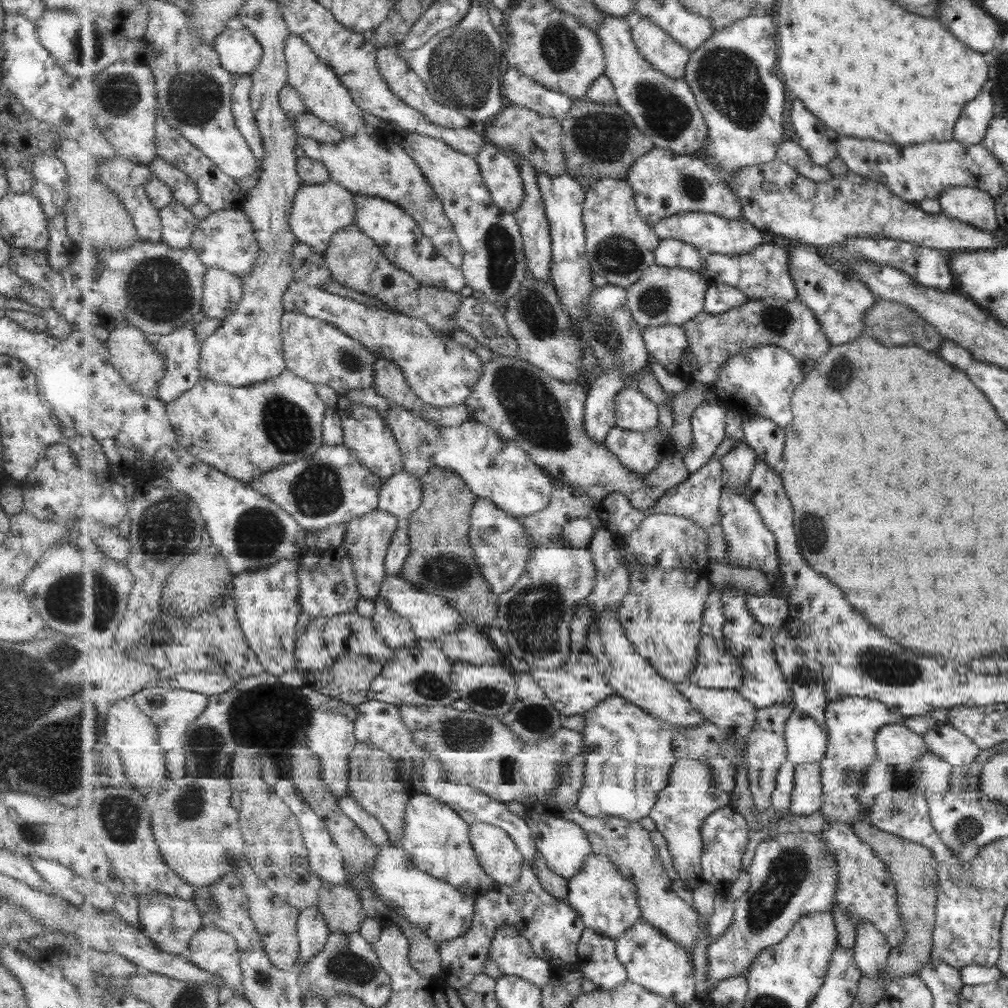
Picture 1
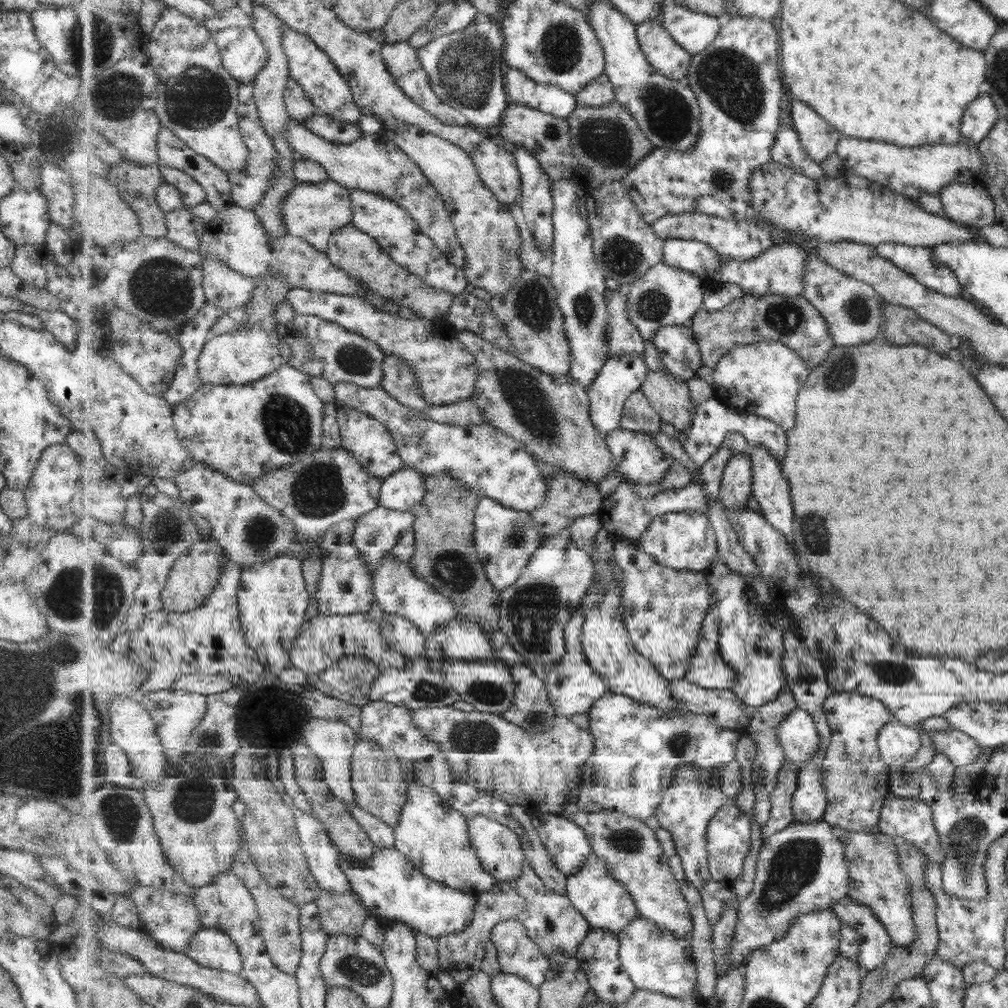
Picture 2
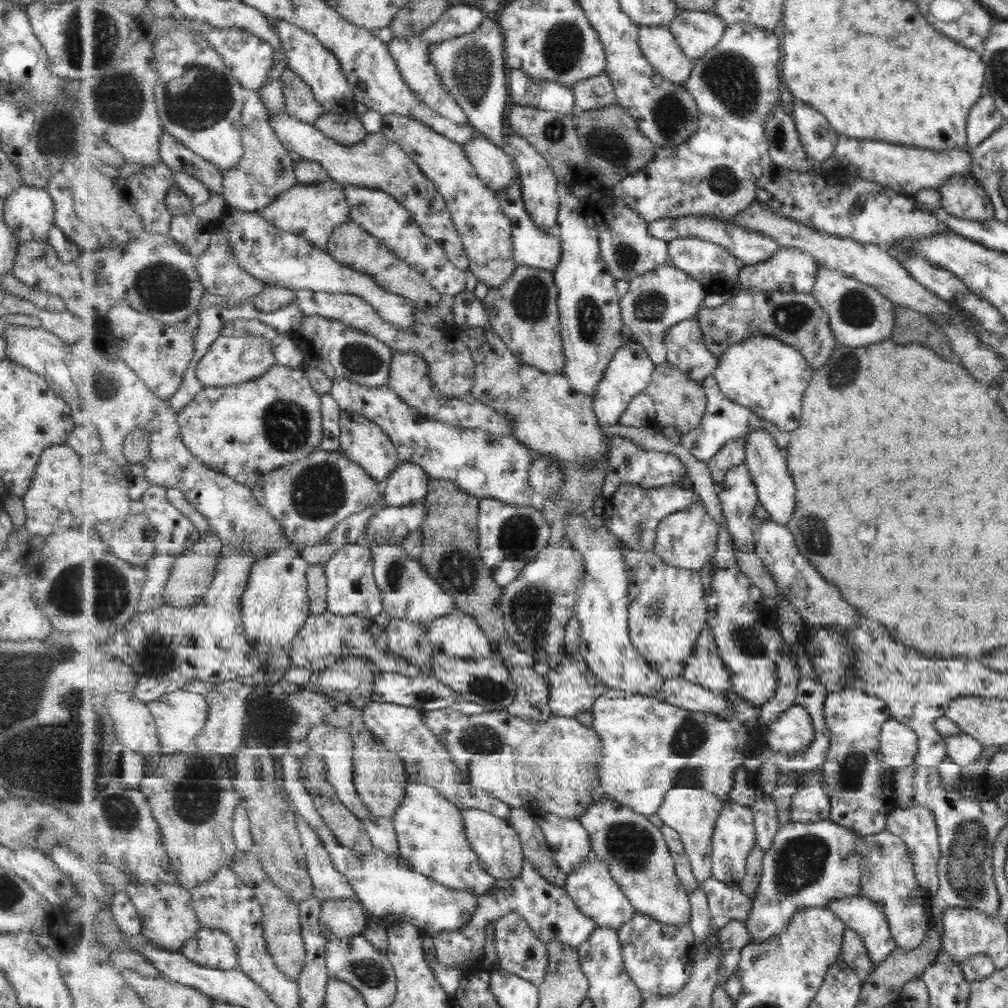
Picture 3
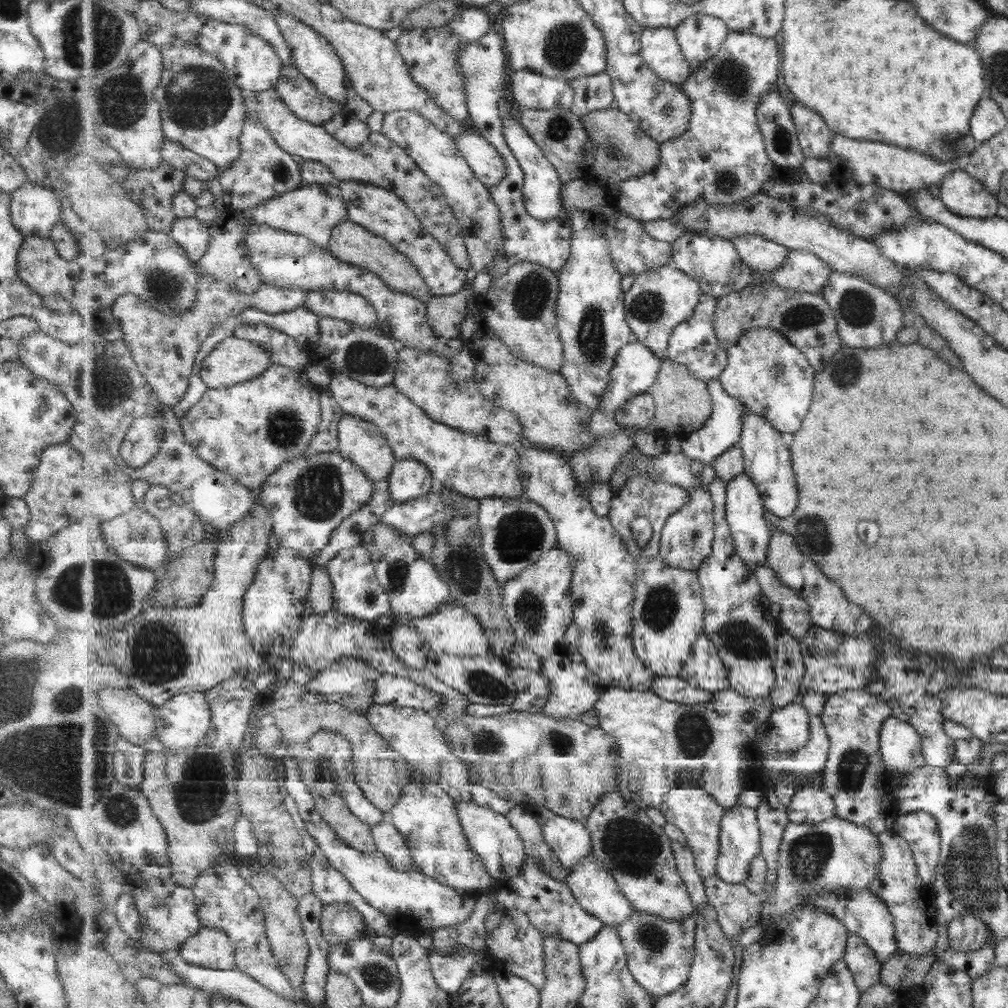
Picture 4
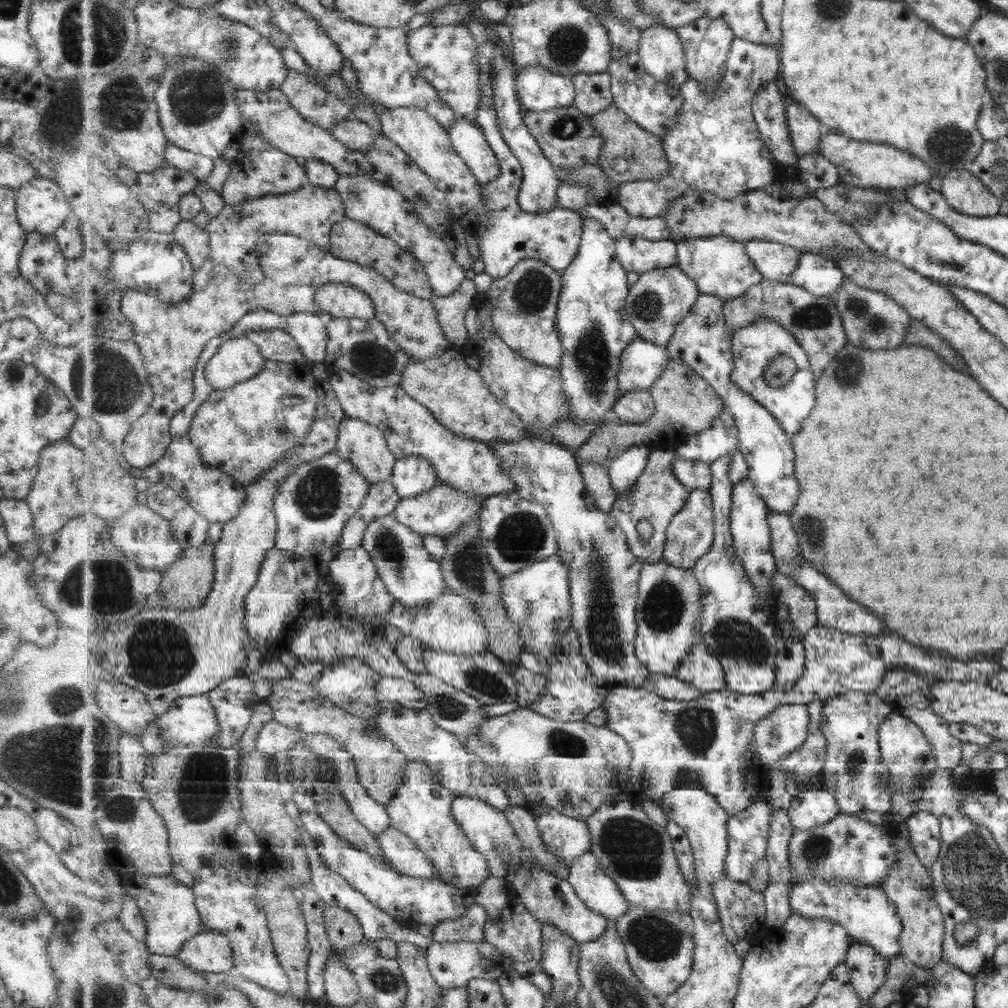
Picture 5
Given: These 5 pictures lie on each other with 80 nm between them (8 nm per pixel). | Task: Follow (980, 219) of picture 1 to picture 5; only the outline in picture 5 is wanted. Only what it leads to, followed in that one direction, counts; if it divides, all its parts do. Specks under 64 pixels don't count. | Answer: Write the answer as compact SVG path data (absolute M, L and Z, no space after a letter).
M948 170L939 177L941 180L939 192L955 212L971 217L989 217L998 213L998 198L994 197L969 171Z

